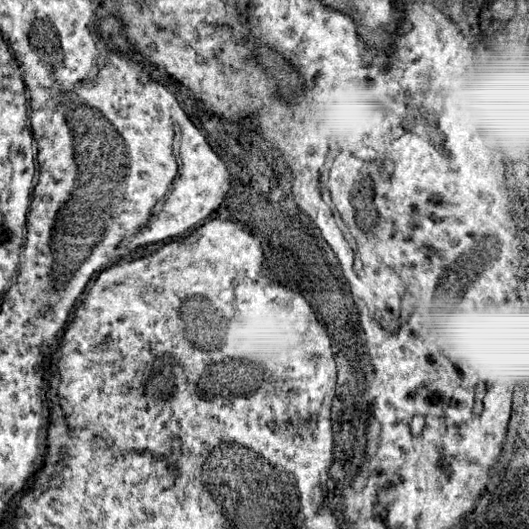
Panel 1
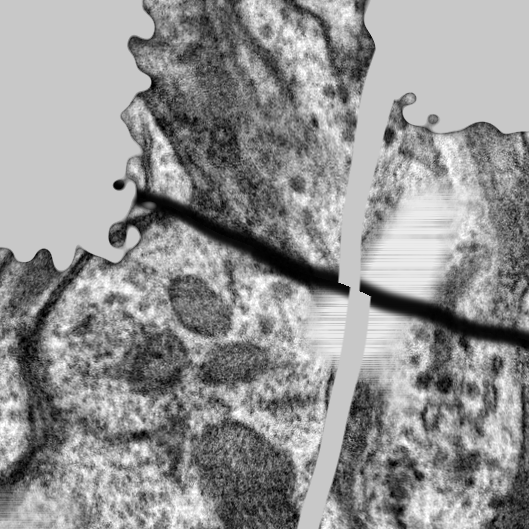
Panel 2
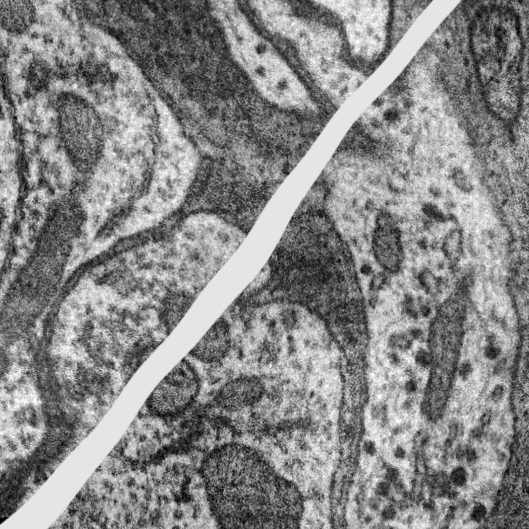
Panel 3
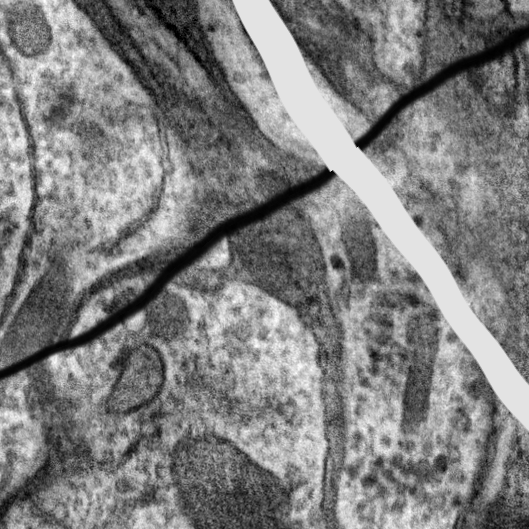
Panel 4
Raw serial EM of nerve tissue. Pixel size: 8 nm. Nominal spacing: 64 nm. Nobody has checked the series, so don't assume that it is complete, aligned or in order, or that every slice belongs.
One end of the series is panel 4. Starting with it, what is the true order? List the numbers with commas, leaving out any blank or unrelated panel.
4, 3, 2, 1

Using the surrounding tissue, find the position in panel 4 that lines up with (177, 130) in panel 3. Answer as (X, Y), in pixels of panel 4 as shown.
(185, 159)

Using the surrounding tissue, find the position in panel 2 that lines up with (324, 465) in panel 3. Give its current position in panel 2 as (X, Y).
(312, 434)

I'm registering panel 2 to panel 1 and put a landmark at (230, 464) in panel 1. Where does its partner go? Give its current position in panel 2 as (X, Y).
(232, 446)

